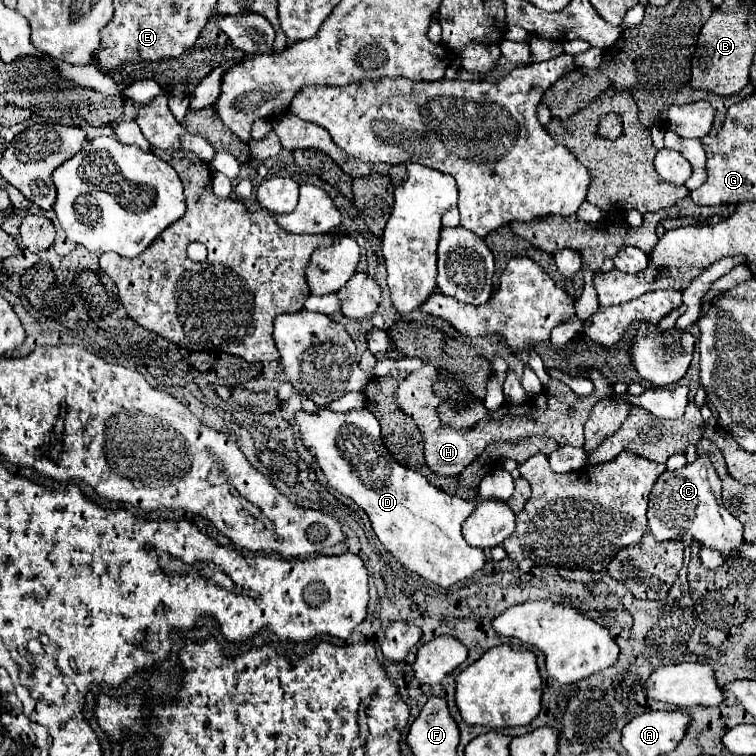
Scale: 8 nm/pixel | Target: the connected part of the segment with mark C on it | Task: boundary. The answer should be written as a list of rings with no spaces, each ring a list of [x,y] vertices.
[[[705,454],[697,456],[695,462],[679,470],[665,470],[659,476],[649,496],[647,518],[649,530],[657,540],[673,540],[689,534],[707,548],[733,554],[735,548],[743,544],[741,522],[731,512],[721,508],[721,480]]]

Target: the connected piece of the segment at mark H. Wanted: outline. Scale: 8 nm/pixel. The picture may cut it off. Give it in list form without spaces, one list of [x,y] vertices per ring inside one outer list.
[[[423,364],[421,370],[411,372],[399,386],[395,398],[399,408],[409,414],[419,430],[423,432],[423,440],[425,440],[425,462],[427,466],[441,474],[441,476],[457,476],[465,466],[469,466],[483,450],[485,446],[489,446],[495,440],[519,440],[519,438],[527,438],[529,432],[543,432],[545,436],[557,440],[559,446],[571,444],[571,446],[584,446],[584,425],[585,420],[589,418],[589,412],[595,404],[595,400],[601,398],[613,398],[613,386],[607,382],[607,378],[591,368],[589,370],[589,378],[593,380],[593,392],[589,396],[577,396],[569,386],[565,386],[559,380],[549,380],[549,384],[545,386],[543,394],[547,398],[547,410],[539,410],[535,402],[527,400],[523,406],[515,406],[511,402],[503,402],[497,410],[487,412],[487,418],[483,418],[483,422],[477,422],[477,426],[467,428],[467,430],[455,430],[451,426],[441,424],[441,420],[437,418],[437,406],[443,402],[441,396],[437,396],[433,392],[433,384],[437,382],[437,370],[433,364]]]

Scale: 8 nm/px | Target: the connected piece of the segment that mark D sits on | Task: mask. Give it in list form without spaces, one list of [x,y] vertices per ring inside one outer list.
[[[321,408],[317,414],[307,414],[299,412],[295,416],[303,444],[309,448],[309,452],[315,456],[317,464],[321,466],[327,482],[341,492],[343,496],[349,496],[355,504],[359,504],[367,516],[371,518],[371,526],[381,540],[381,544],[411,572],[419,574],[427,582],[433,582],[437,586],[449,588],[465,578],[471,578],[477,570],[485,566],[485,554],[479,548],[473,548],[465,542],[461,536],[461,524],[465,518],[473,512],[475,500],[461,500],[457,496],[445,494],[443,490],[435,488],[433,484],[427,482],[425,476],[421,476],[415,470],[399,466],[389,450],[381,442],[379,434],[379,424],[377,418],[367,410],[349,410],[349,412],[331,412],[329,408]]]

